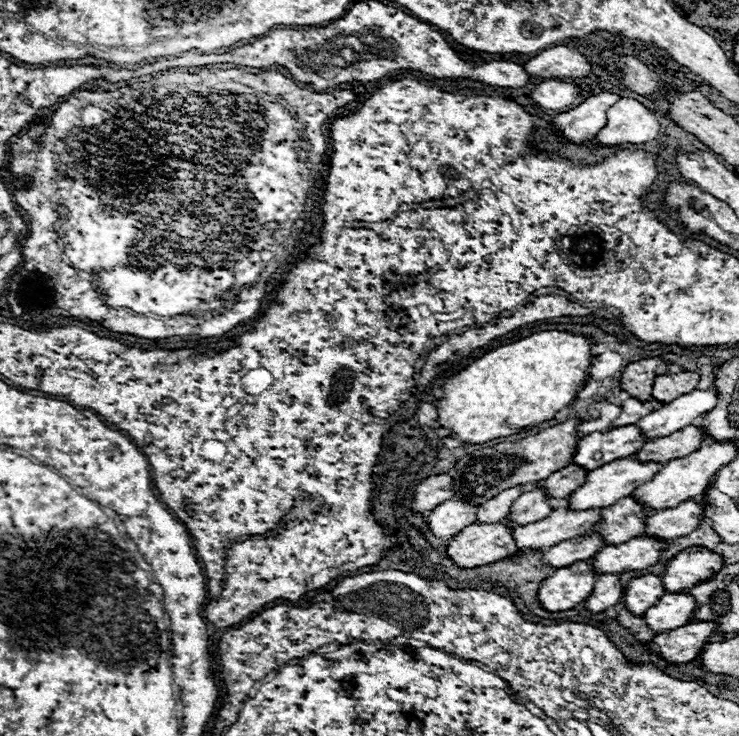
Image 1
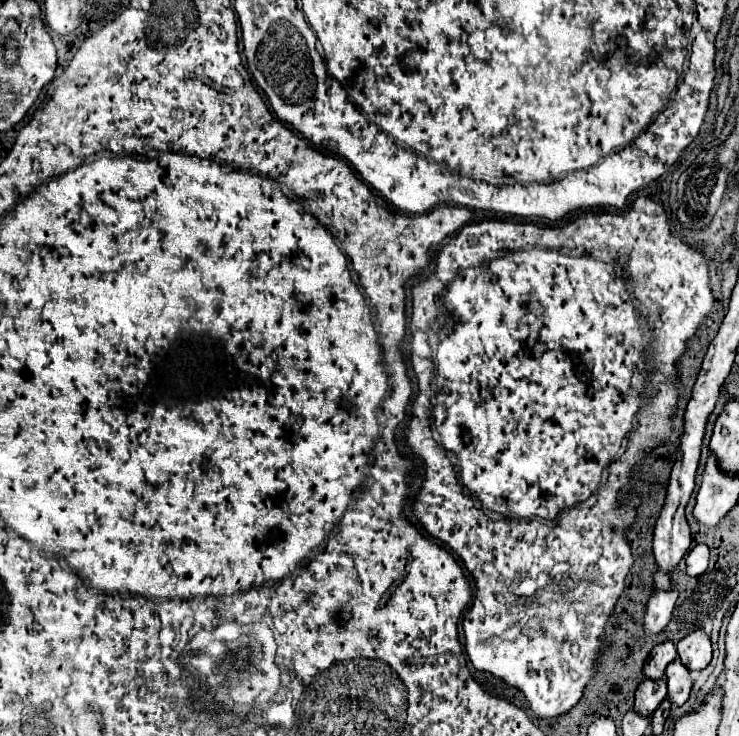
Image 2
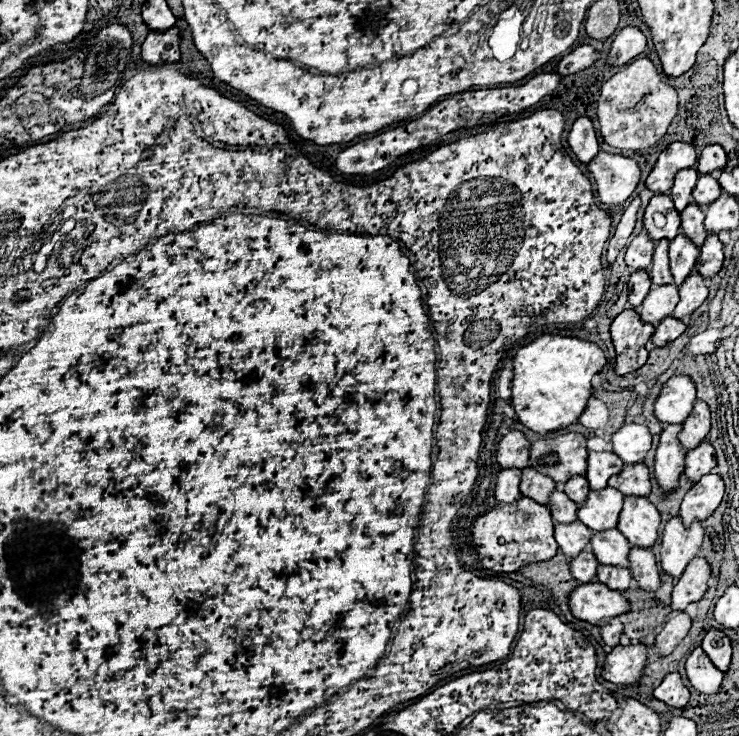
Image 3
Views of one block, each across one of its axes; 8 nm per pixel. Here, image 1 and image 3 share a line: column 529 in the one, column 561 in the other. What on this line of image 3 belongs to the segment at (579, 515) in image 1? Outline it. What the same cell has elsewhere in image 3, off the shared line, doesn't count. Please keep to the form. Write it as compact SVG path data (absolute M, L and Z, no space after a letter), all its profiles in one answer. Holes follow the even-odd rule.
M572 522L572 524L554 524L554 538L568 560L574 560L580 552L584 552L590 544L592 530L584 526L582 522Z

